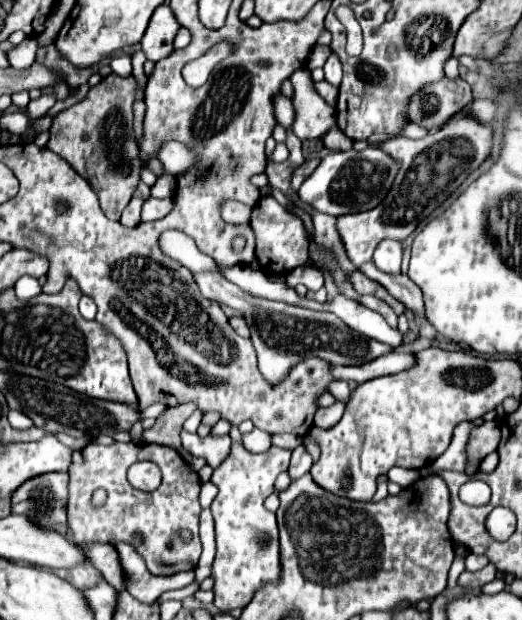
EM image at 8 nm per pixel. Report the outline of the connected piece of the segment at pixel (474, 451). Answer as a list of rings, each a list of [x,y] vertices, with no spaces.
[[[487,421],[481,427],[477,427],[471,433],[469,439],[469,467],[467,473],[473,475],[477,471],[477,463],[479,459],[487,457],[491,451],[497,449],[497,443],[501,441],[501,429],[499,429],[499,421]]]

